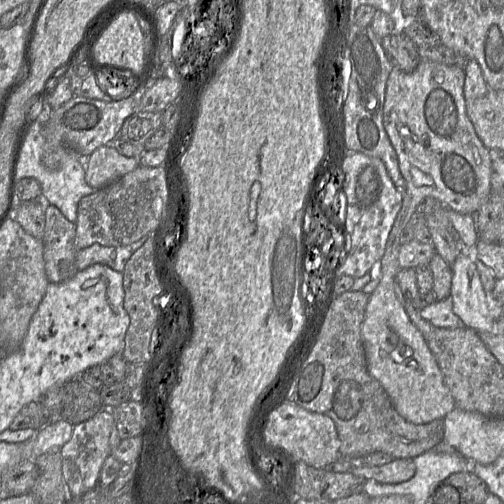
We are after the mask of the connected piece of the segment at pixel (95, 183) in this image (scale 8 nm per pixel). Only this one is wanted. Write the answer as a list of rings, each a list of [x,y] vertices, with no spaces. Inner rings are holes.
[[[101,146],[86,159],[85,179],[92,188],[100,189],[139,165],[139,158],[123,156],[112,146]]]

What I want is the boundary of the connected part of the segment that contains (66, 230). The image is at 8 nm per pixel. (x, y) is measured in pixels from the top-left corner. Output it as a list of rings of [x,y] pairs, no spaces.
[[[53,205],[45,208],[45,232],[43,258],[45,271],[50,283],[70,280],[78,272],[75,247],[75,223],[69,221]]]

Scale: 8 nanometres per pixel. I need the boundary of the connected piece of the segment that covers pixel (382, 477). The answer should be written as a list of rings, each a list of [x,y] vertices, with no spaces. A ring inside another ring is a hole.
[[[394,458],[382,466],[368,466],[361,462],[353,462],[349,472],[365,480],[381,483],[400,483],[411,479],[415,474],[413,459]]]

